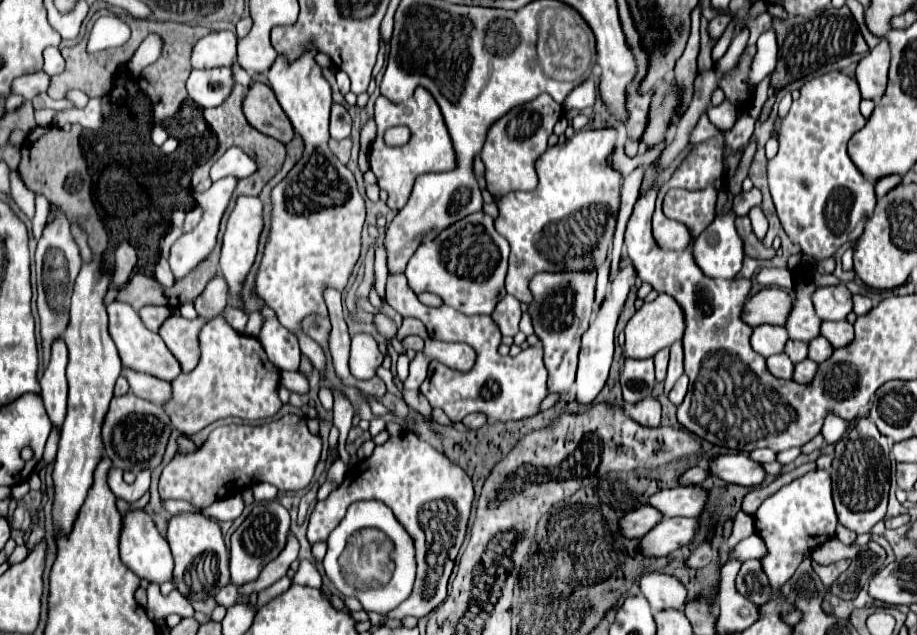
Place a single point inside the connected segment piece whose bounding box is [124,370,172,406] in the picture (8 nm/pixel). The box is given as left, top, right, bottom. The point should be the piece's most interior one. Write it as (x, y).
(143, 385)

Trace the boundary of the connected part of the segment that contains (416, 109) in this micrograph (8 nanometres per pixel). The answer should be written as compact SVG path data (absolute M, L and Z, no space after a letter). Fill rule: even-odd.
M422 86L416 88L414 96L408 102L402 104L394 104L384 96L378 96L376 104L374 104L374 120L378 124L378 136L370 148L370 168L378 178L378 184L382 190L388 192L388 206L392 210L402 210L412 184L416 180L418 174L424 172L444 172L444 170L452 170L454 168L454 148L452 148L452 140L448 136L448 130L444 126L444 118L440 114L440 108L436 104L436 100L432 98L432 94L428 94L428 90L424 90ZM392 126L408 126L410 128L410 140L404 146L388 146L384 142L384 132Z

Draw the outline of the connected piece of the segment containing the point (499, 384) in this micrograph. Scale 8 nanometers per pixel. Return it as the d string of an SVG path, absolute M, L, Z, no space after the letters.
M388 272L386 282L386 302L390 304L392 290L392 306L402 316L414 316L422 320L428 330L428 336L442 342L464 342L476 350L476 364L470 372L454 372L452 368L433 360L428 367L428 374L422 383L422 394L428 398L432 408L440 408L448 414L450 420L462 420L472 412L484 412L488 420L510 422L534 416L538 412L538 404L546 398L546 366L542 362L542 346L530 346L522 350L518 356L500 356L498 346L502 342L502 334L490 316L466 316L450 306L430 308L422 304L416 292L408 286L406 274Z

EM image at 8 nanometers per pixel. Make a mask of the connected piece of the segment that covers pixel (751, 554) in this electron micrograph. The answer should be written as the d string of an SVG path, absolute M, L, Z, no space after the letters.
M752 534L750 538L744 538L740 544L736 544L736 548L732 550L732 558L740 558L742 562L748 558L760 558L760 554L764 554L766 548L762 544L760 538L756 538L756 534Z

